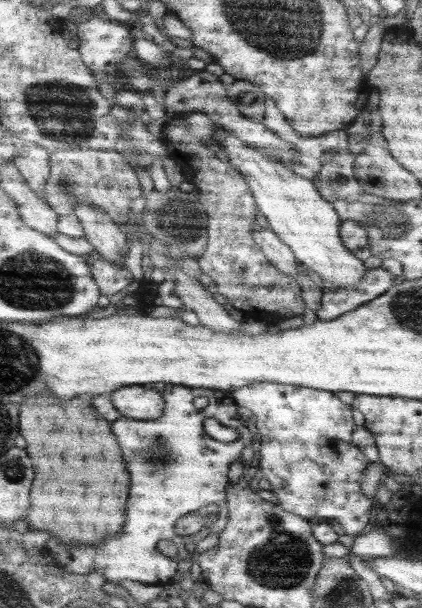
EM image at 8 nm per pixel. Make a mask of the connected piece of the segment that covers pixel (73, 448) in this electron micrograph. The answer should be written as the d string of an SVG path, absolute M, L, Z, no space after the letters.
M47 393L27 399L19 409L19 429L35 467L31 501L23 517L33 527L31 530L49 531L63 545L91 547L97 547L109 535L121 533L129 473L109 423L99 419L87 401L71 399L69 403L57 403Z

